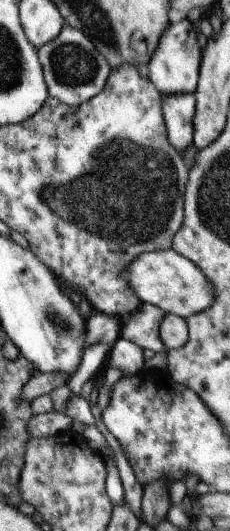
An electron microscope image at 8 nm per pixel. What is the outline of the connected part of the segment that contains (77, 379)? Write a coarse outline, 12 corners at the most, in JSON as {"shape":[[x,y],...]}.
{"shape":[[111,343],[92,344],[68,383],[82,398],[84,383],[106,368]]}

